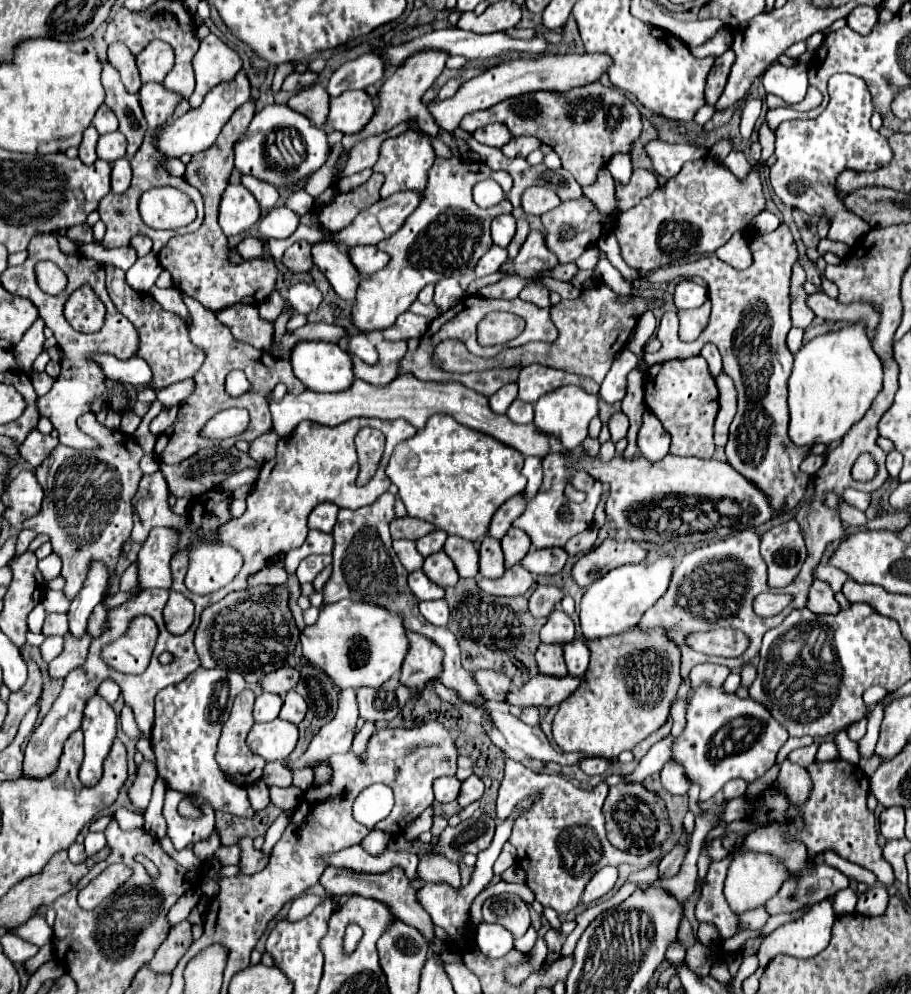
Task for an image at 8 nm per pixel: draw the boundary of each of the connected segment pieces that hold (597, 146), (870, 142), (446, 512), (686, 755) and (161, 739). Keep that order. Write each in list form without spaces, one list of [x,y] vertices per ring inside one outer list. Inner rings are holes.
[[[593,82],[565,94],[535,92],[503,100],[485,112],[467,114],[459,126],[467,132],[475,132],[495,122],[505,124],[513,136],[535,136],[543,144],[551,146],[559,154],[563,168],[569,170],[581,186],[591,184],[597,170],[603,168],[613,154],[629,152],[631,144],[641,134],[641,116],[635,104],[617,88],[603,86],[601,82]]]
[[[835,74],[829,80],[829,104],[815,120],[781,122],[775,130],[775,164],[769,168],[773,192],[793,208],[829,220],[829,240],[839,240],[855,246],[869,230],[867,222],[843,210],[843,200],[837,192],[837,176],[843,170],[873,172],[887,166],[893,158],[885,136],[869,126],[873,114],[871,94],[861,78]]]
[[[435,414],[421,432],[395,448],[385,472],[399,488],[407,516],[477,542],[487,534],[497,508],[525,490],[527,480],[521,474],[521,466],[523,454],[515,448],[483,432],[465,428],[451,416]]]
[[[699,686],[699,688],[695,688],[695,694],[687,706],[687,726],[685,726],[685,732],[673,744],[671,760],[681,762],[687,776],[693,782],[701,784],[699,800],[703,802],[703,800],[709,800],[715,792],[719,792],[725,786],[725,782],[729,782],[733,778],[743,778],[745,782],[753,782],[755,778],[763,776],[775,764],[777,752],[785,744],[787,738],[789,738],[787,730],[779,722],[775,722],[761,704],[753,702],[751,698],[741,700],[735,694],[723,694],[721,688]],[[735,718],[739,718],[739,720],[745,718],[745,722],[747,722],[747,732],[739,740],[737,750],[731,754],[725,754],[725,758],[721,758],[721,760],[711,760],[711,756],[709,756],[711,738],[715,736],[715,732],[719,728],[733,722]]]
[[[199,668],[191,678],[179,686],[163,688],[155,698],[155,726],[151,732],[151,746],[155,752],[157,772],[167,788],[183,790],[185,796],[203,798],[213,810],[227,810],[237,816],[253,816],[247,790],[227,780],[215,762],[221,726],[231,712],[235,696],[249,688],[237,672]]]

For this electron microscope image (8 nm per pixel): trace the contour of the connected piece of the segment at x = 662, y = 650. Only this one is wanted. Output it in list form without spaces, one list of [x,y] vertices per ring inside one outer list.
[[[629,628],[627,632],[619,636],[609,636],[601,640],[587,642],[591,648],[591,664],[587,670],[587,678],[581,682],[581,686],[559,704],[559,712],[553,720],[553,740],[563,752],[581,752],[585,756],[595,756],[583,760],[579,766],[585,774],[605,774],[609,768],[609,758],[617,758],[623,750],[631,750],[637,742],[647,738],[651,732],[661,728],[665,720],[669,718],[671,700],[677,694],[677,688],[681,684],[679,676],[679,650],[673,646],[661,632],[641,632],[635,628]]]

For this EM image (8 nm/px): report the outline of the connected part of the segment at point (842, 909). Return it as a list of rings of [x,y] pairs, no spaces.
[[[851,888],[839,890],[835,894],[835,900],[833,900],[833,910],[835,910],[837,916],[853,914],[855,912],[855,904],[857,904],[857,894]]]

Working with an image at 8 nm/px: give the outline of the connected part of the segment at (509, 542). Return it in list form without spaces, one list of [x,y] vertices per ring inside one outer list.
[[[513,526],[509,528],[507,536],[503,536],[501,544],[503,544],[505,566],[507,566],[507,568],[513,566],[513,564],[517,564],[517,562],[521,562],[521,558],[523,558],[523,556],[529,552],[529,548],[531,548],[529,536],[527,536],[523,530],[513,528]]]

